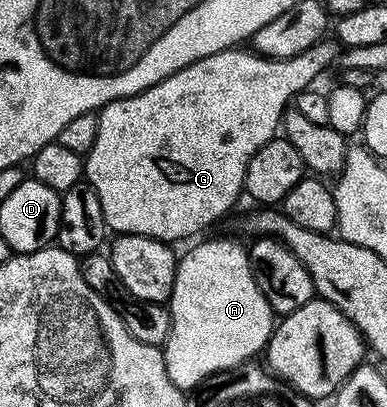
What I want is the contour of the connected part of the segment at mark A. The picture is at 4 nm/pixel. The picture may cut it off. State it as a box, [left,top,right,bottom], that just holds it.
[164,237,276,391]

